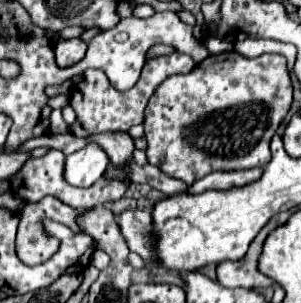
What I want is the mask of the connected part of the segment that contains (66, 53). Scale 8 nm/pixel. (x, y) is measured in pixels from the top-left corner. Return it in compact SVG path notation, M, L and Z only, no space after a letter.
M74 38L74 40L62 40L54 46L54 52L56 52L56 64L60 68L68 68L68 66L74 66L78 64L84 54L86 54L86 42L82 42L80 38Z

